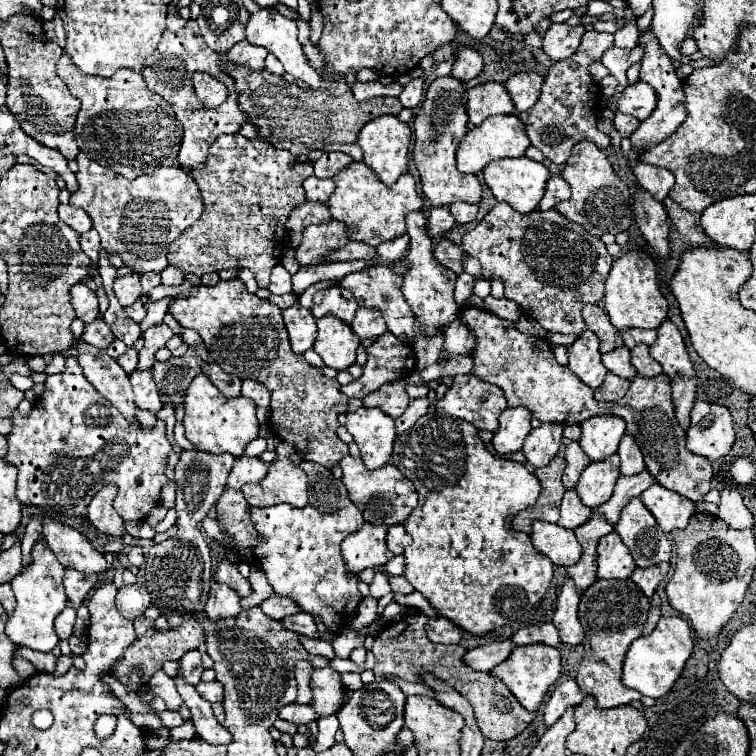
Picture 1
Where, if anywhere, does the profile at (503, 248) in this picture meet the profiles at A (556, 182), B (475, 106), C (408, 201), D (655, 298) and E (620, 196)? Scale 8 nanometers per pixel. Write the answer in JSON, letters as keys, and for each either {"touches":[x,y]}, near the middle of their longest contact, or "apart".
{"A":{"touches":[546,209]},"B":"apart","C":"apart","D":{"touches":[605,281]},"E":{"touches":[576,223]}}

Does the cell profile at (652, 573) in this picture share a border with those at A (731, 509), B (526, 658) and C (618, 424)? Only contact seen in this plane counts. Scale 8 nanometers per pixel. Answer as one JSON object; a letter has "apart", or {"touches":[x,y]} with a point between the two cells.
{"A":"apart","B":"apart","C":"apart"}

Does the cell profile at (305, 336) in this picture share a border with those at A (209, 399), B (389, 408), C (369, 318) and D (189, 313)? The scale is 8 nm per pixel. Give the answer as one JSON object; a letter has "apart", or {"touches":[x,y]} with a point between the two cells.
{"A":"apart","B":"apart","C":"apart","D":{"touches":[288,335]}}

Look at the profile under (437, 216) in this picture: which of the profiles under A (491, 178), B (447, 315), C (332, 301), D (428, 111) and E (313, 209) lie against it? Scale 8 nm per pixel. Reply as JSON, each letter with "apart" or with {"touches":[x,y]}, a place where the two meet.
{"A":"apart","B":{"touches":[427,230]},"C":"apart","D":{"touches":[441,205]},"E":"apart"}

